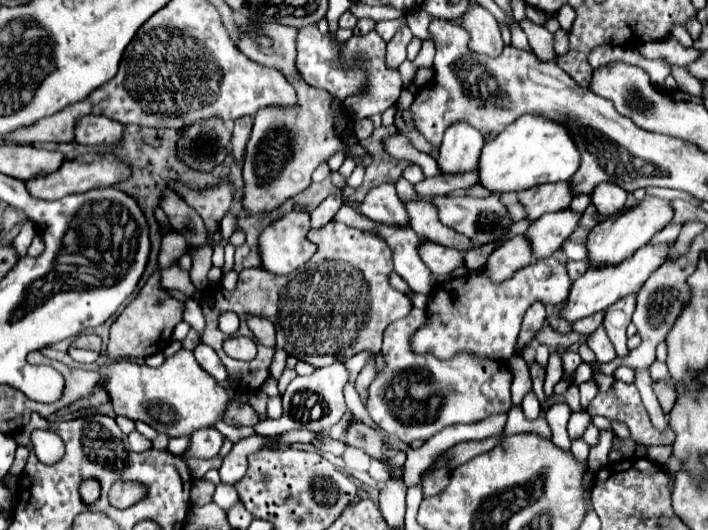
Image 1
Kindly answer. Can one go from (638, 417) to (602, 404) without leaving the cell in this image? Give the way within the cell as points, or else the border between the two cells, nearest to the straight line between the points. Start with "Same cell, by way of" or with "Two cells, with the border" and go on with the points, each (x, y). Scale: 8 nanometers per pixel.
Same cell, by way of (620, 405)

